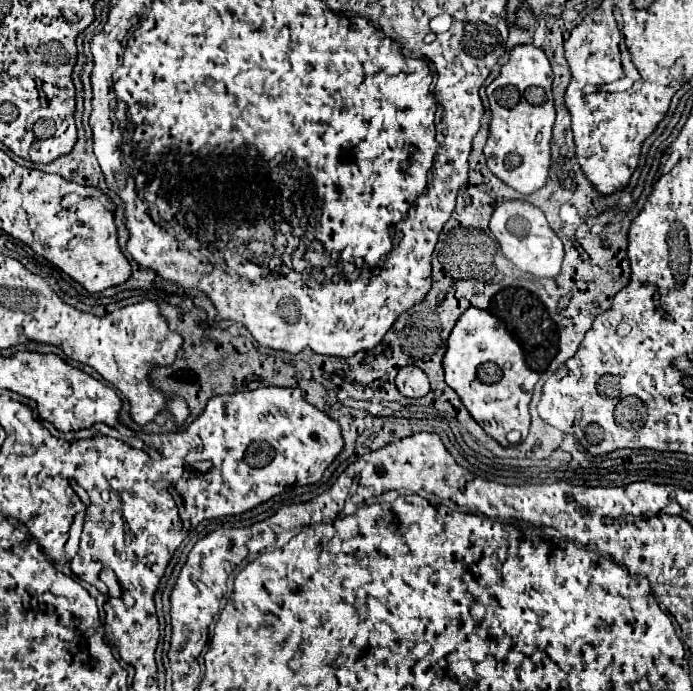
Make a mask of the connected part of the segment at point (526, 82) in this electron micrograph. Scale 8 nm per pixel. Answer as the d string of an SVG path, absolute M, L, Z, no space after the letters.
M534 44L514 46L500 74L486 86L492 110L490 136L484 144L488 170L522 194L532 194L546 184L550 168L550 138L554 124L552 68L546 54Z

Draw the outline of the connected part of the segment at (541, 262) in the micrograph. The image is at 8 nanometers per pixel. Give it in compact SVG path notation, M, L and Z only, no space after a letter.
M508 200L494 208L490 218L490 230L496 236L502 254L522 272L528 272L536 278L554 278L560 272L560 264L564 258L564 248L560 238L548 226L548 220L542 210L524 202L524 200Z

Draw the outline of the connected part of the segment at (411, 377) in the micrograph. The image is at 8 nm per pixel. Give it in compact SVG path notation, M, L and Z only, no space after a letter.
M414 364L400 368L394 382L396 382L396 388L400 390L400 394L406 398L422 398L430 392L428 376Z

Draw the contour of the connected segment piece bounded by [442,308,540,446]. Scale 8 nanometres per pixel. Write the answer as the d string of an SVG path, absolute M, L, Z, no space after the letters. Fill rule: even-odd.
M468 308L460 316L448 338L448 348L442 366L446 372L446 384L460 396L470 416L486 430L486 434L490 434L500 446L510 446L506 440L506 434L510 430L518 430L522 434L522 440L526 438L530 430L528 404L532 398L534 384L540 376L538 372L528 368L522 348L510 336L504 322L500 322L486 310ZM486 362L494 364L494 376L490 370L490 378L494 378L494 382L482 382L478 376L478 368Z

